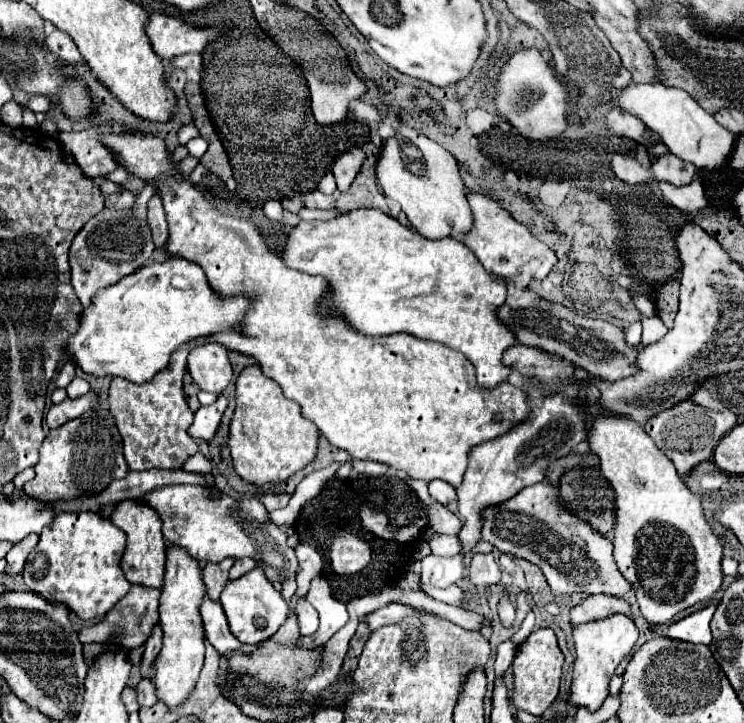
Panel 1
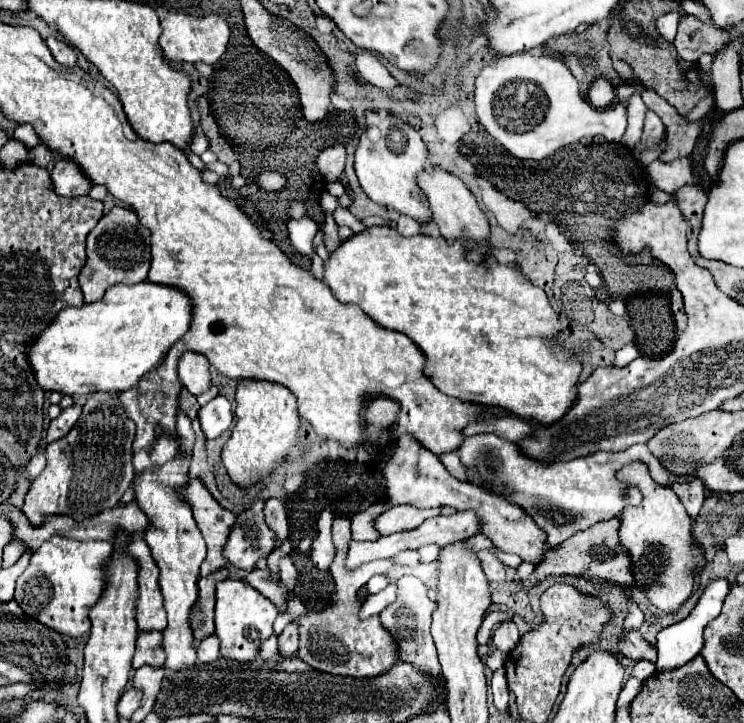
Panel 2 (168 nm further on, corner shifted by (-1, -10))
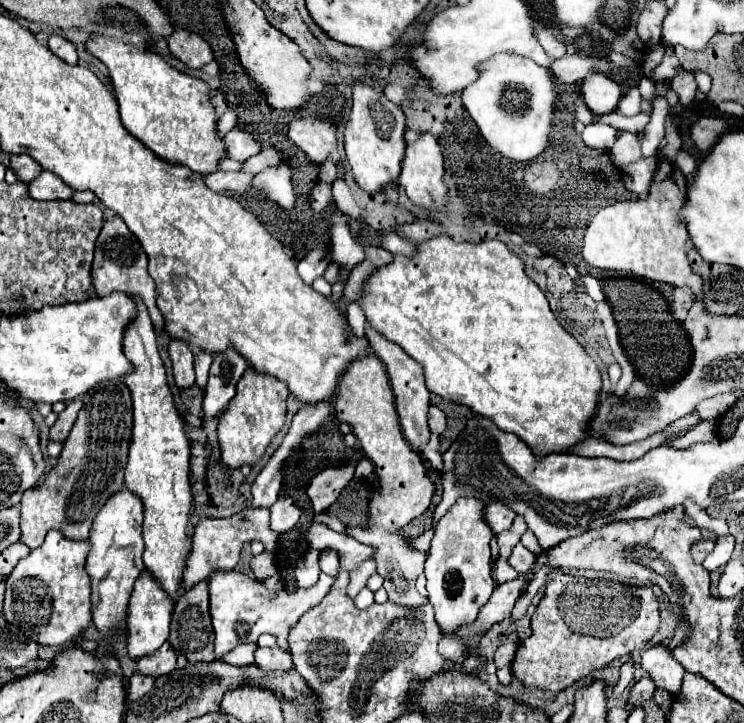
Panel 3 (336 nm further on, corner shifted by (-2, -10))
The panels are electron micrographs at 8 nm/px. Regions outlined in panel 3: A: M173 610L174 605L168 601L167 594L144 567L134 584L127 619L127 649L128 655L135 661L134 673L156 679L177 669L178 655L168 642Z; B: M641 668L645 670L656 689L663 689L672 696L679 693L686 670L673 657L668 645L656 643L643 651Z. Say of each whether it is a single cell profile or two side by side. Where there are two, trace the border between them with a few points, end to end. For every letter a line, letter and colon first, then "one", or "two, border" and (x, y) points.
A: two, border (167, 641), (151, 653), (134, 660)
B: one

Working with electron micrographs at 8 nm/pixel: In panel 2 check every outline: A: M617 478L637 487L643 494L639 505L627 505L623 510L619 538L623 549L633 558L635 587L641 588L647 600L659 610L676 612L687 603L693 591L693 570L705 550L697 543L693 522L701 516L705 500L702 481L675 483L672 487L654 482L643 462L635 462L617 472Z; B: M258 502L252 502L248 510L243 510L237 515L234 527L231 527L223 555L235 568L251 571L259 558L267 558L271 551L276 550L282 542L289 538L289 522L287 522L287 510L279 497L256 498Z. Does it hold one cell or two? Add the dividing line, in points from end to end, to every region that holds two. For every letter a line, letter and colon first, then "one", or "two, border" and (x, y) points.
A: two, border (671, 487), (681, 504), (693, 521)
B: two, border (266, 498), (262, 513), (265, 524), (273, 534), (271, 550)

